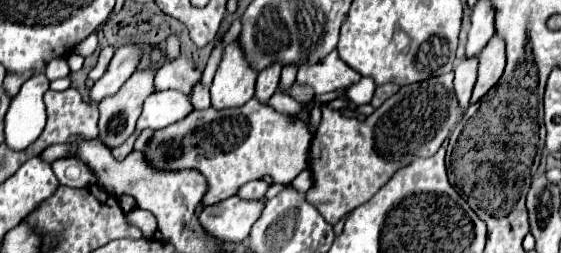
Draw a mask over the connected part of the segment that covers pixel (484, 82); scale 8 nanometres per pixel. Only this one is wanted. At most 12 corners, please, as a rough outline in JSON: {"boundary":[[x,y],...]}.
{"boundary":[[492,37],[478,57],[478,81],[470,103],[486,95],[502,77],[504,43]]}

